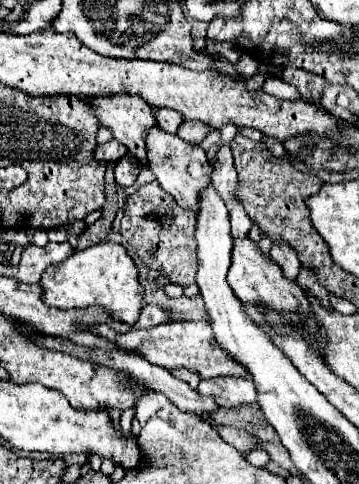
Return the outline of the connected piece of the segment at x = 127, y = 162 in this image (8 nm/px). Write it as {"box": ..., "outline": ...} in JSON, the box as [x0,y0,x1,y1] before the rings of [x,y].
{"box":[114,156,140,188],"outline":[[[126,156],[126,158],[118,160],[118,162],[116,162],[116,168],[114,168],[116,184],[118,184],[118,186],[122,186],[122,188],[132,186],[132,184],[134,184],[134,180],[138,178],[138,172],[140,172],[140,168],[138,168],[138,164],[136,164],[136,160],[134,160],[134,158]]]}

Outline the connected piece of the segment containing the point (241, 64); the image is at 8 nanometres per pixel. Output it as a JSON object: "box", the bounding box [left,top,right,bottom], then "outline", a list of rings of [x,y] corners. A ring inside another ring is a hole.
{"box":[236,48,256,78],"outline":[[[240,48],[240,60],[238,60],[238,64],[236,64],[236,70],[238,70],[240,74],[244,74],[246,78],[254,76],[254,70],[256,70],[254,56],[246,56],[246,52],[242,52],[242,48]]]}

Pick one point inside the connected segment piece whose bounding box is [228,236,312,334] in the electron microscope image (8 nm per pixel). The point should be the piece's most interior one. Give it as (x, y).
(254, 276)

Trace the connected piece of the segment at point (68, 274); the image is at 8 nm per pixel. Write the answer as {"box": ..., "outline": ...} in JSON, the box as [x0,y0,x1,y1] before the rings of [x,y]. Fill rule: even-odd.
{"box":[40,242,144,324],"outline":[[[100,242],[84,250],[76,250],[64,262],[46,268],[40,286],[44,288],[44,300],[50,306],[70,310],[96,304],[110,310],[116,320],[126,324],[134,324],[144,308],[144,286],[140,284],[138,268],[128,250],[116,242]]]}

